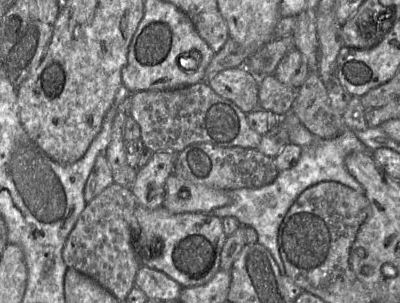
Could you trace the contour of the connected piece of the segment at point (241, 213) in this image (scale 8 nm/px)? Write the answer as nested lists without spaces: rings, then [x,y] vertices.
[[[345,129],[341,134],[332,139],[316,138],[311,145],[302,148],[302,153],[297,164],[288,170],[279,172],[276,179],[271,184],[259,188],[240,188],[230,190],[228,196],[231,198],[231,202],[228,205],[218,207],[212,210],[211,213],[203,214],[212,214],[221,219],[224,219],[225,217],[235,217],[242,226],[249,226],[255,229],[258,234],[257,243],[263,245],[270,252],[279,268],[281,276],[286,276],[277,242],[278,230],[285,215],[297,197],[304,190],[323,181],[334,181],[350,187],[359,193],[364,193],[362,185],[348,172],[345,166],[345,158],[353,152],[371,154],[371,151],[356,137],[355,132],[351,130]]]

